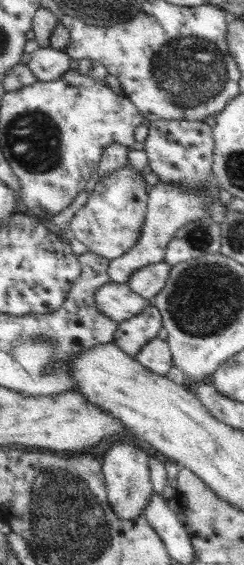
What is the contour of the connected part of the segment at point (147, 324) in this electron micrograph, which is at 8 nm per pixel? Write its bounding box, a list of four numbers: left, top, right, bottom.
[114,301,164,357]

